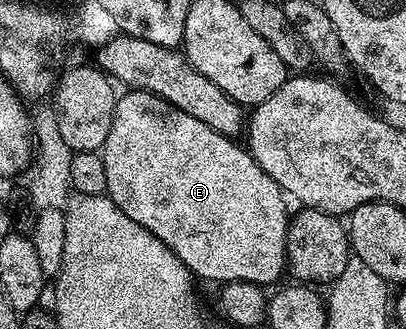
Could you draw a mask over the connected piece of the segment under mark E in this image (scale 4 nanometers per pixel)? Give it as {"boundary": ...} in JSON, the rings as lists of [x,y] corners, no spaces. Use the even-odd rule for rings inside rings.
{"boundary":[[[132,90],[122,94],[117,96],[112,129],[108,129],[108,141],[104,141],[100,152],[107,177],[105,194],[136,225],[144,225],[148,233],[164,241],[191,276],[211,279],[215,285],[236,281],[277,284],[288,267],[286,234],[291,221],[286,215],[288,199],[282,188],[256,165],[245,146],[234,144],[231,136],[216,133],[204,121],[188,117],[184,109],[176,109],[158,95]]]}

